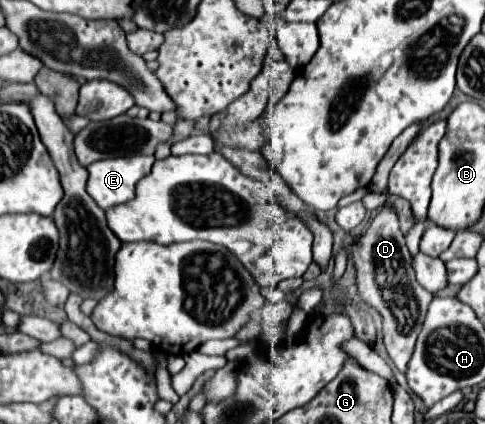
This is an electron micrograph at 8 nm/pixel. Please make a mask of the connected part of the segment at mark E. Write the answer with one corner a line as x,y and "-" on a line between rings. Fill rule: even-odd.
154,156
98,160
86,168
88,170
86,192
102,210
128,202
134,198
136,182
150,172
154,160
156,160

